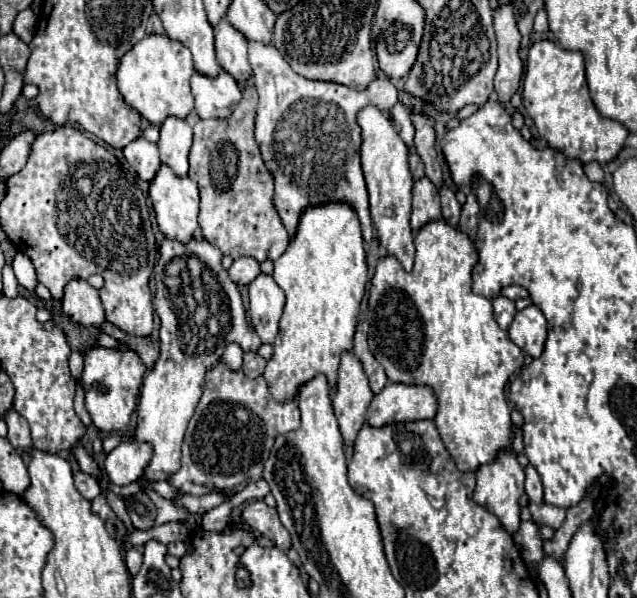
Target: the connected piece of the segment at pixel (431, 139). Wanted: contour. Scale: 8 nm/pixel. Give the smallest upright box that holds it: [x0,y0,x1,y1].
[409,112,443,188]

